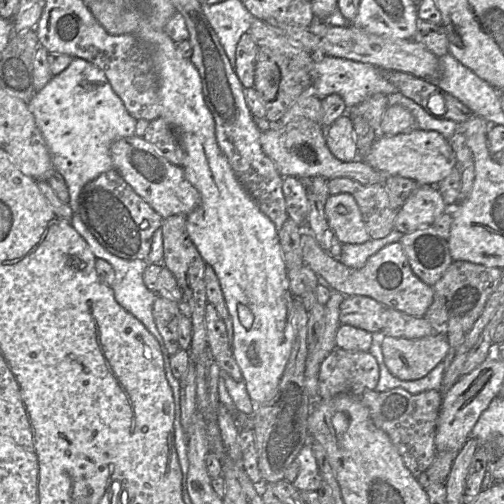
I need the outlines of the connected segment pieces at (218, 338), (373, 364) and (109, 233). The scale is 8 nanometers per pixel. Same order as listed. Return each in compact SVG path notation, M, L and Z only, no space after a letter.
M210 303L206 305L205 320L208 352L211 358L232 379L242 381L241 370L233 357L232 348L228 342L224 320L218 315L215 307Z
M336 347L321 364L319 396L321 400L344 393L360 396L365 391L375 391L378 382L379 366L373 355Z
M112 168L87 183L78 199L78 215L97 242L111 254L122 259L146 260L153 234L162 227L163 219Z

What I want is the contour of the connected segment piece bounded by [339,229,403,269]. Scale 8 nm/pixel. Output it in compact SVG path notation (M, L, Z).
M393 229L381 239L370 239L362 244L343 244L339 261L349 268L362 268L372 255L389 244L399 242L402 236L403 233Z

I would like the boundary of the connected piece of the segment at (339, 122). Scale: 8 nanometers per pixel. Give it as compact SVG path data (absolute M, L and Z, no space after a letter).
M349 115L340 116L326 129L326 144L340 161L352 162L359 158L354 130Z

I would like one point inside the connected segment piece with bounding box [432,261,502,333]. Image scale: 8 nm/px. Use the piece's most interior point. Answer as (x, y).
(465, 287)

